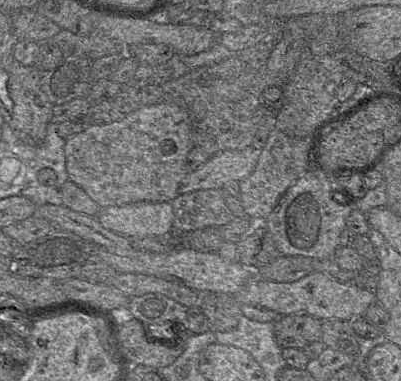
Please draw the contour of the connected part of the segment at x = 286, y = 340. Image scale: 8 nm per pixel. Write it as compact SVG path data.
M306 314L279 316L274 322L274 335L282 348L303 349L321 340L322 321Z

